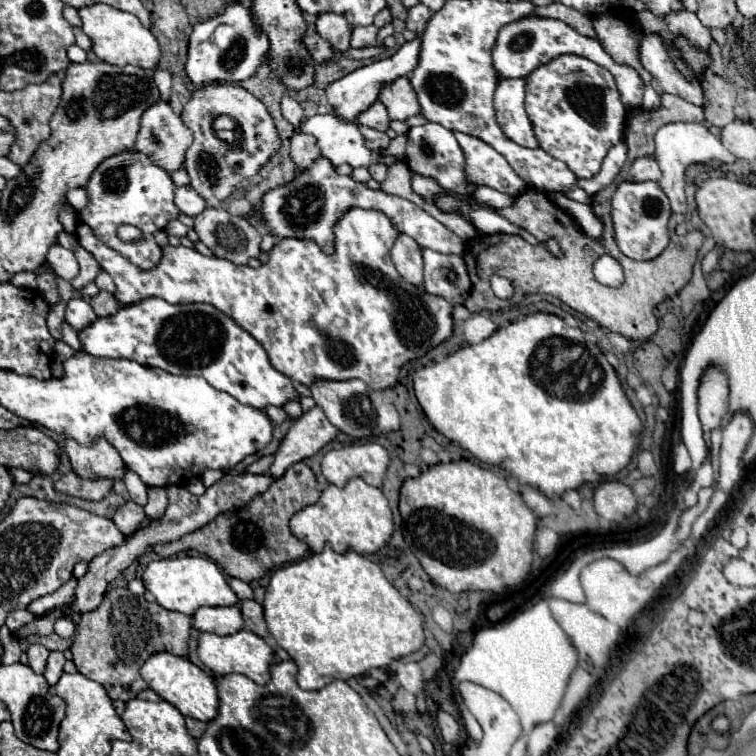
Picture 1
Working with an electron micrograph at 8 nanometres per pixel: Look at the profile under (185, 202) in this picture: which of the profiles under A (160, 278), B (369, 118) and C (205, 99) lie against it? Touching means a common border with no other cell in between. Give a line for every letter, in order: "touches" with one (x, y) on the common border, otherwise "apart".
A: apart
B: apart
C: touches (197, 193)

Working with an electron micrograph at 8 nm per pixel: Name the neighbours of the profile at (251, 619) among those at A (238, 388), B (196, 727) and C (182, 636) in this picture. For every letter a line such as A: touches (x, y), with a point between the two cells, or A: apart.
A: apart
B: apart
C: apart

